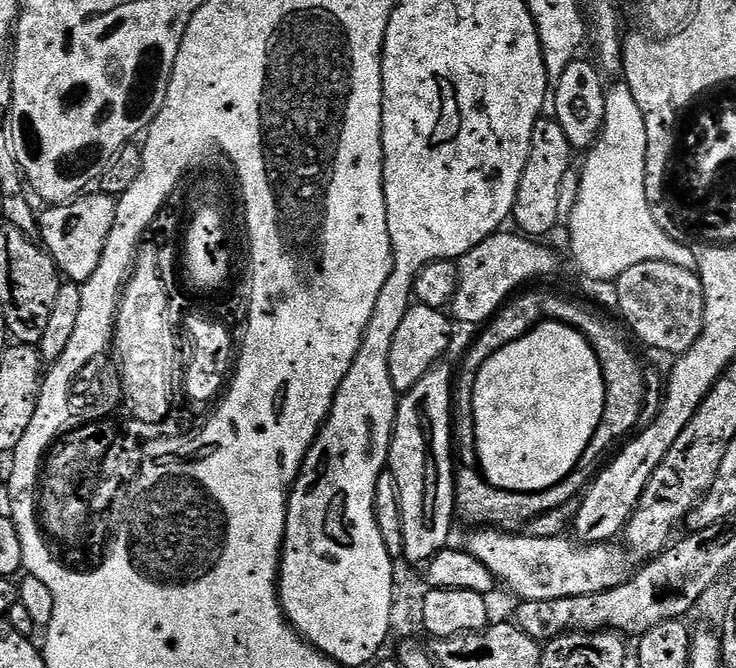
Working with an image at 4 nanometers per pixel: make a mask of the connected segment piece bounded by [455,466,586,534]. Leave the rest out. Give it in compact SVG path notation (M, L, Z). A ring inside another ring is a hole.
M470 466L457 471L455 486L455 506L457 515L466 518L471 527L494 527L502 532L513 534L523 531L526 525L540 515L556 509L581 493L586 484L576 484L576 472L572 472L560 484L540 492L502 491L489 484L477 469ZM472 468L472 469L470 469Z

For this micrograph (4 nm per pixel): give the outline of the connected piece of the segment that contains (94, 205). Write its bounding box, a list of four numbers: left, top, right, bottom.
[38,194,117,285]

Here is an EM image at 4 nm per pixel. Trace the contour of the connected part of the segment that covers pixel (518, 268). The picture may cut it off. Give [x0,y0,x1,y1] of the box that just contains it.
[450,231,560,325]

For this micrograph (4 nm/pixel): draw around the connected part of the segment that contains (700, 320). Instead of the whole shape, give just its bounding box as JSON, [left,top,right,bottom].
[614,262,705,356]

